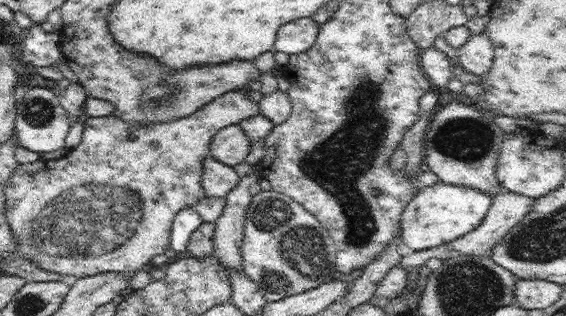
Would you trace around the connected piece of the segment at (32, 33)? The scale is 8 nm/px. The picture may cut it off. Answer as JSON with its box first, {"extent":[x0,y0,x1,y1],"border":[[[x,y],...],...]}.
{"extent":[22,23,64,66],"border":[[[40,23],[32,24],[26,31],[22,46],[23,61],[34,66],[54,66],[59,61],[64,61],[59,32],[45,32]]]}

